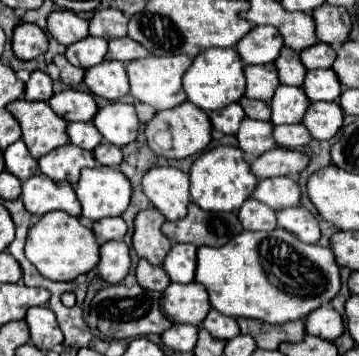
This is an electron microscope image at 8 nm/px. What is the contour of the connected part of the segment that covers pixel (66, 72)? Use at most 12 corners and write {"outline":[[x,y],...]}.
{"outline":[[55,55],[53,63],[61,71],[65,85],[77,87],[85,69],[73,67],[65,55]]}

